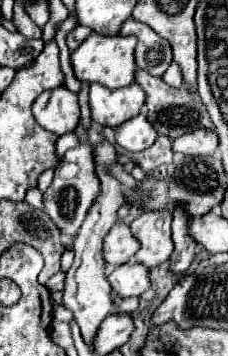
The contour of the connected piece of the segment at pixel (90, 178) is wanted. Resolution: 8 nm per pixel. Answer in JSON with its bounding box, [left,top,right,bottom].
[43,83,99,235]

